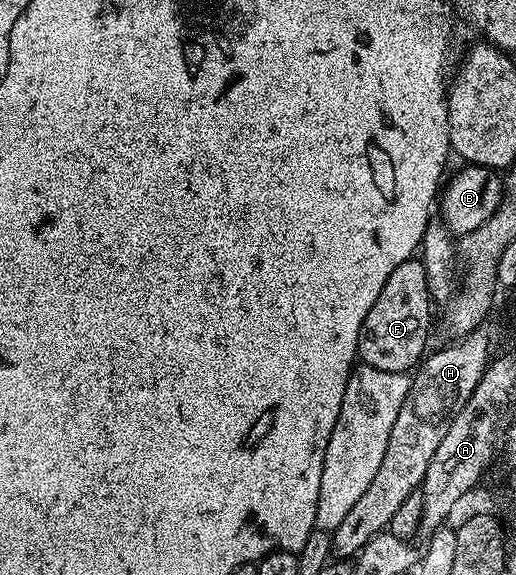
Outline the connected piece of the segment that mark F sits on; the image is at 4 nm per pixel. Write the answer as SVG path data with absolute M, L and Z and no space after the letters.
M420 259L404 261L391 271L387 283L383 283L383 291L379 291L379 299L371 311L363 319L363 327L359 331L359 343L357 344L357 356L362 362L379 371L391 371L392 373L409 373L416 370L419 362L426 356L425 344L429 341L429 284L427 283L427 271L425 262Z

